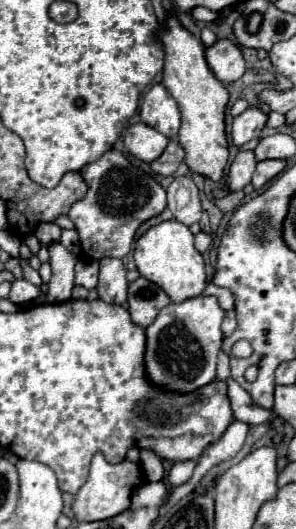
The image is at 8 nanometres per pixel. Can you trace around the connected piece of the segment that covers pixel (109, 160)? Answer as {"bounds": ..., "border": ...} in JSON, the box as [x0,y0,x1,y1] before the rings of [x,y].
{"bounds":[70,150,166,260],"border":[[[108,150],[102,158],[84,168],[88,194],[70,208],[70,220],[80,234],[80,244],[86,258],[100,260],[104,256],[124,258],[132,250],[134,232],[142,222],[158,216],[166,204],[166,190],[144,170],[128,162],[118,150]]]}

